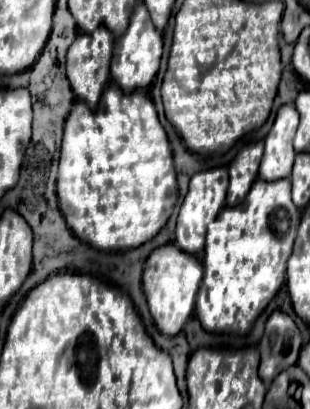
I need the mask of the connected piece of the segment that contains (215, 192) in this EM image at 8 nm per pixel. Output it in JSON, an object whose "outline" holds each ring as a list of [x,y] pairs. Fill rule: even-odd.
{"outline":[[[214,167],[206,171],[198,171],[190,179],[190,189],[188,195],[180,207],[178,221],[176,221],[176,239],[174,243],[184,249],[186,253],[200,253],[204,249],[204,235],[206,227],[214,217],[220,213],[226,201],[226,189],[228,189],[228,173],[226,167]]]}

